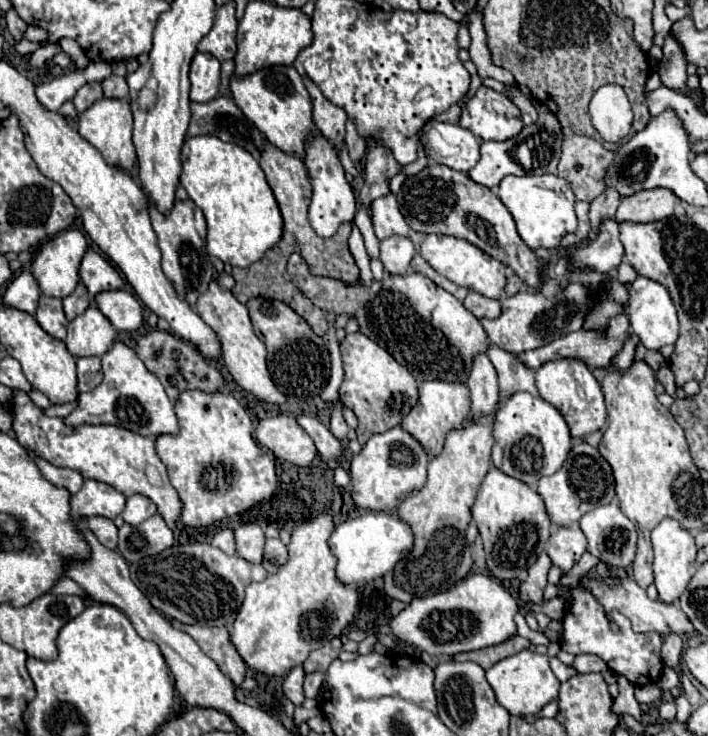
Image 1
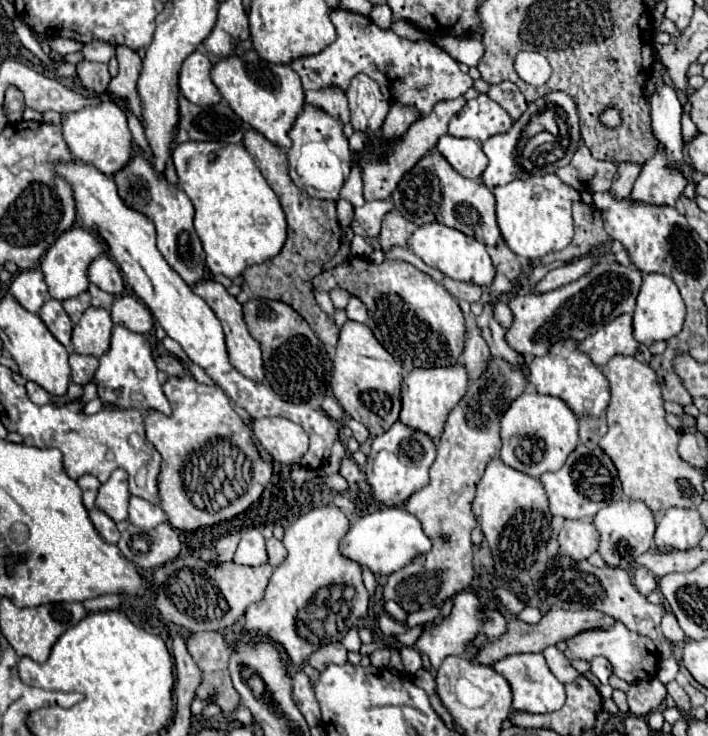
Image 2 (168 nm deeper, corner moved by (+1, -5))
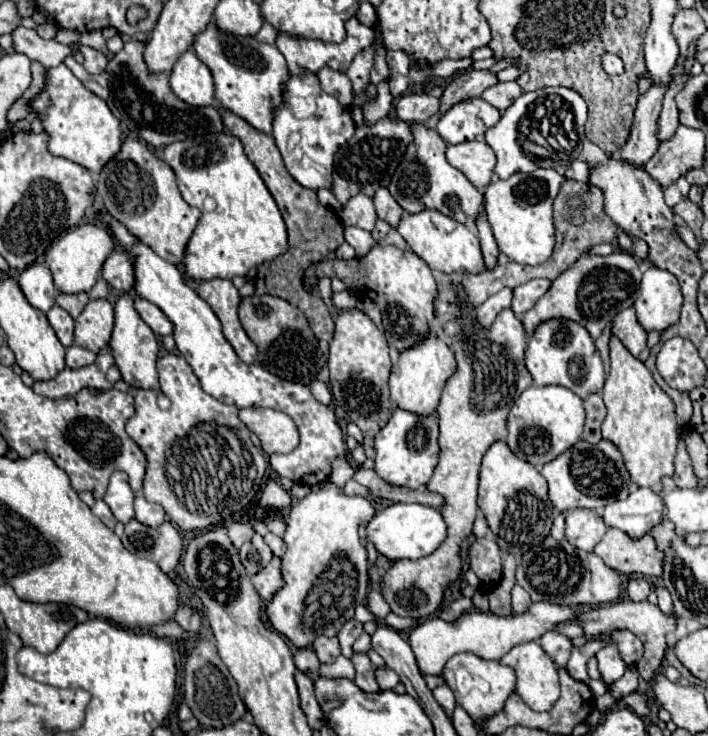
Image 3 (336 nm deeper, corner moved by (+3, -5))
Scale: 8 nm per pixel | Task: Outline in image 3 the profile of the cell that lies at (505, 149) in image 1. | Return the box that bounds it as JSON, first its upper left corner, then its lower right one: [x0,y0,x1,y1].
[486,88,548,180]

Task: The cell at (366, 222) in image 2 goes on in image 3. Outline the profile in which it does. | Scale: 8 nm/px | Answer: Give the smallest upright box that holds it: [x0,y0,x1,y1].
[338,196,376,232]

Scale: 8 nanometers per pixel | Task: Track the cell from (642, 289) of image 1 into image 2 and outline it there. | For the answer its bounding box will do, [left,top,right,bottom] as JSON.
[634,274,684,344]

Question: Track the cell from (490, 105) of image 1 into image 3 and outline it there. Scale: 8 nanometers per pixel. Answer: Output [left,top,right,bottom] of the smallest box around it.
[436,98,500,144]

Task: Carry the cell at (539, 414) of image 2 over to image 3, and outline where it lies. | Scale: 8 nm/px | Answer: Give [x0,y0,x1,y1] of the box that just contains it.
[508,386,582,468]

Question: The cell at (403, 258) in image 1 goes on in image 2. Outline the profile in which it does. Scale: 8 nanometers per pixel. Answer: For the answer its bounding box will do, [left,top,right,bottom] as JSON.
[380,210,408,250]

